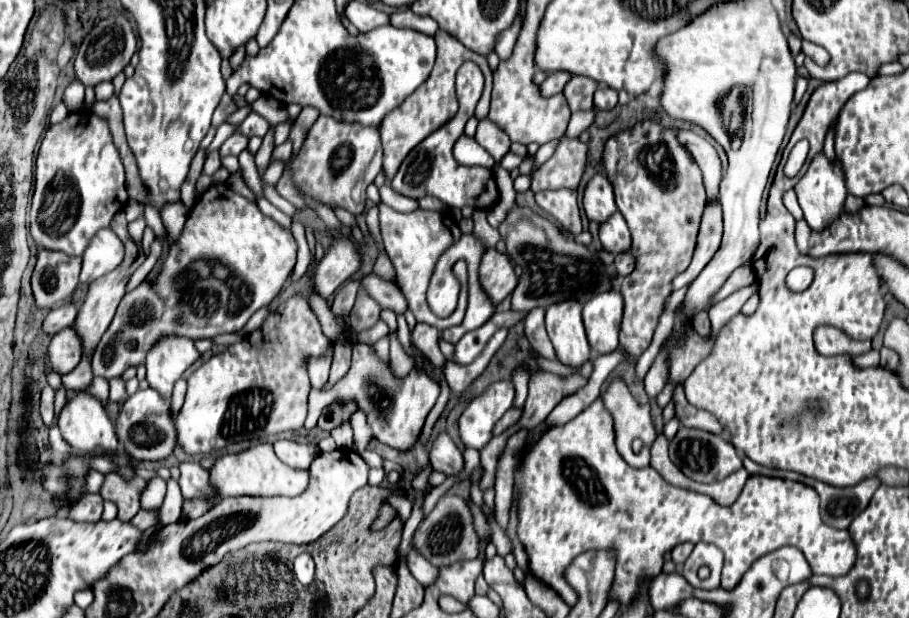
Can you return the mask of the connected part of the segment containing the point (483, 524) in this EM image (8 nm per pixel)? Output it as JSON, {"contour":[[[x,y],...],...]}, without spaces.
{"contour":[[[469,502],[469,506],[471,506],[471,510],[473,510],[473,516],[475,516],[475,530],[477,530],[477,534],[483,538],[483,536],[491,536],[491,528],[489,528],[489,524],[487,524],[487,520],[483,520],[483,514],[481,514],[481,510],[473,504],[473,502]]]}

